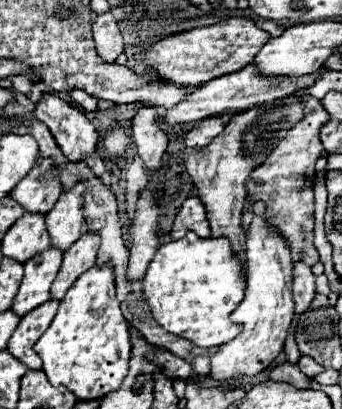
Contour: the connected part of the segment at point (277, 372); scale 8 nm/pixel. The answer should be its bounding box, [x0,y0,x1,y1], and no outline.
[268,362,310,388]

